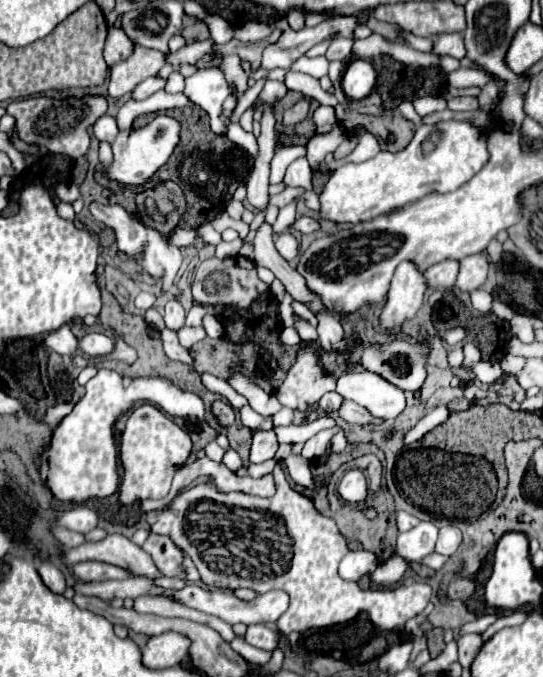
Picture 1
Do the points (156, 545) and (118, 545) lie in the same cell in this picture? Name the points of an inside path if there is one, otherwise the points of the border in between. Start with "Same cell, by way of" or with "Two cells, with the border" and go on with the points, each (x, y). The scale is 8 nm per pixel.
Two cells, with the border (141, 546), (147, 554), (151, 555), (155, 566), (164, 574), (164, 577)

